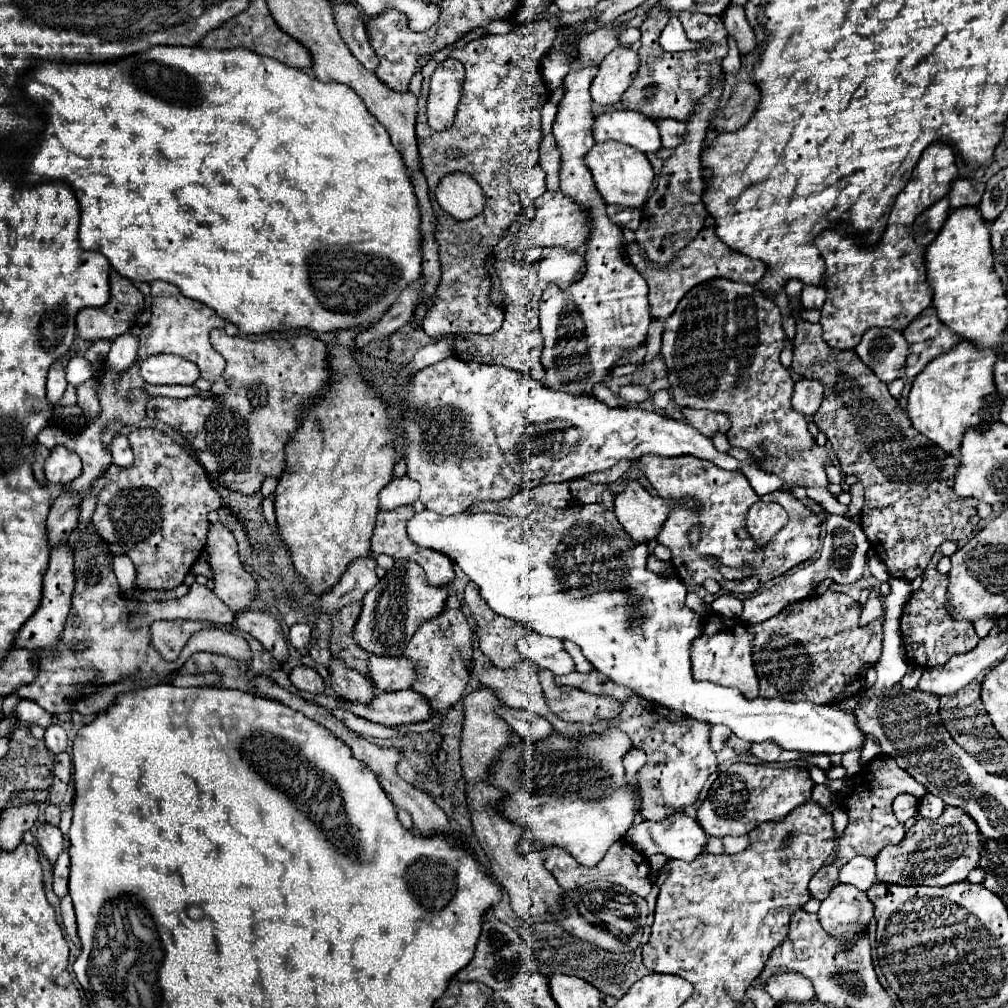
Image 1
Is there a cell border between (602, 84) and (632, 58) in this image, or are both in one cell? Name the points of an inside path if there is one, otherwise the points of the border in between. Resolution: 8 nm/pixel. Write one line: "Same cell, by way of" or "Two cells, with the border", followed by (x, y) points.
Same cell, by way of (617, 77)

